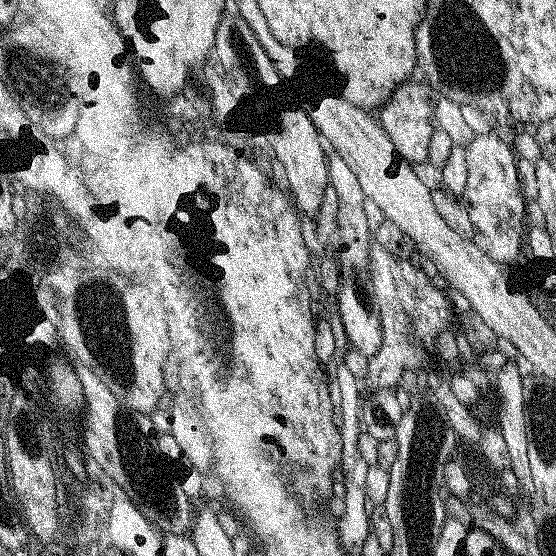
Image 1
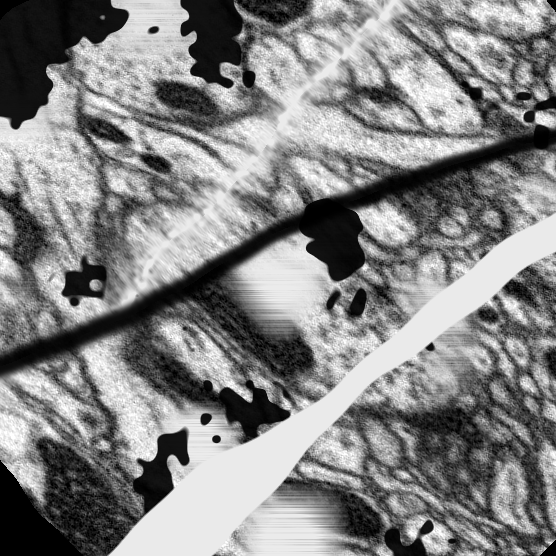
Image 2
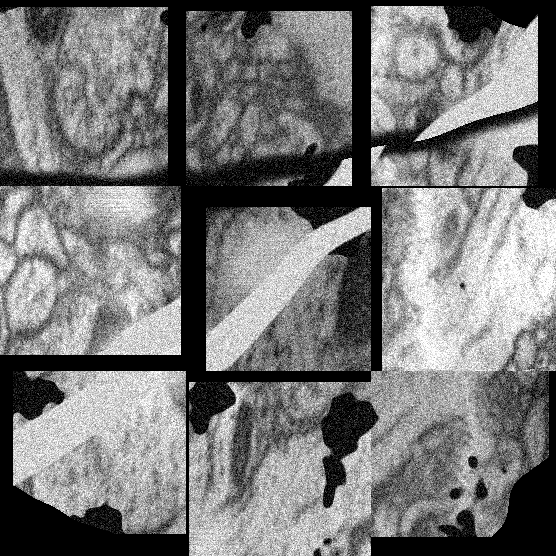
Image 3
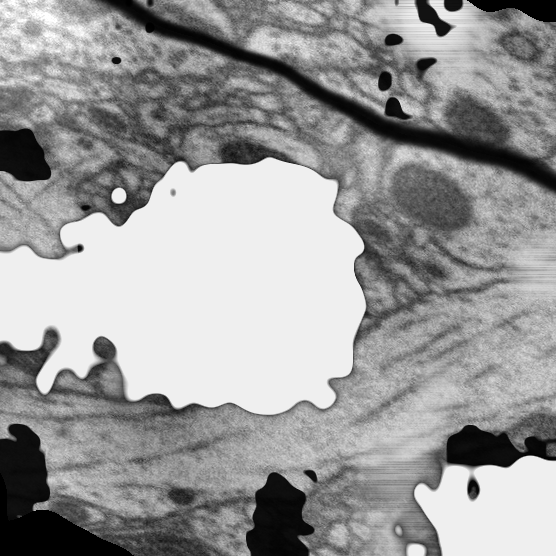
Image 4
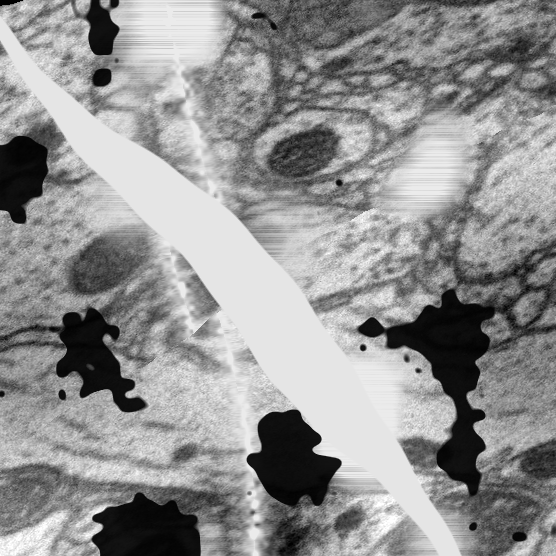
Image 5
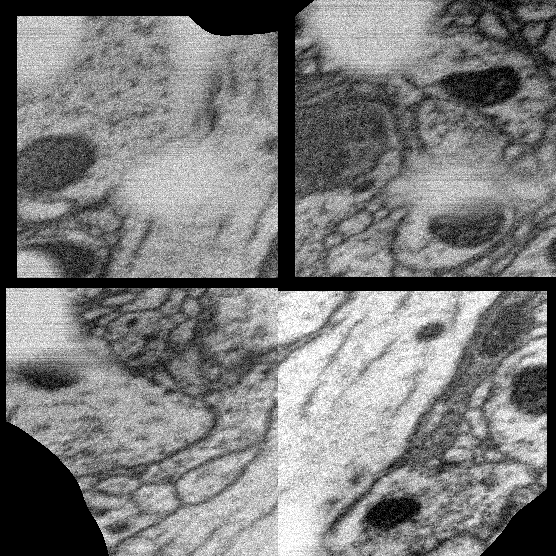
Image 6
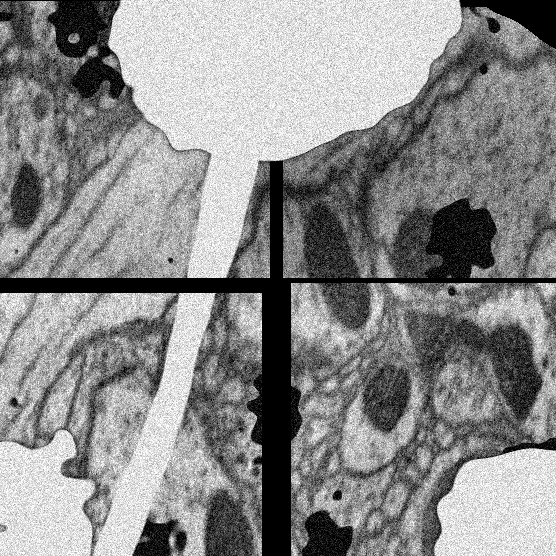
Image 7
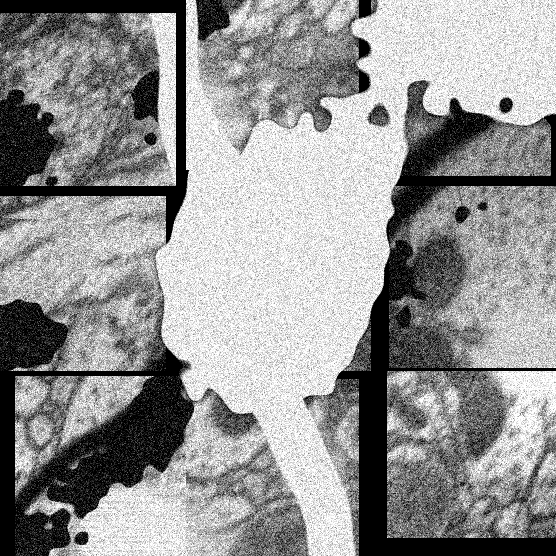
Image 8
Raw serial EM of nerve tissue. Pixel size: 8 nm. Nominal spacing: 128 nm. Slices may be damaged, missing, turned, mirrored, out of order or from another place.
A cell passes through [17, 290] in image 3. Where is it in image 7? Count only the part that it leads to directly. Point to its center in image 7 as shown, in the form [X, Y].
[555, 260]

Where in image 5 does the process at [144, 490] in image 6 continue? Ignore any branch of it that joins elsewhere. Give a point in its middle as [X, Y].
[524, 310]

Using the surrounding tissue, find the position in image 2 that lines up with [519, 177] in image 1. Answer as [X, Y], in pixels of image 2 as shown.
[406, 36]

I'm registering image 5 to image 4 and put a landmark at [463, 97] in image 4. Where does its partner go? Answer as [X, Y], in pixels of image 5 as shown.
[40, 115]

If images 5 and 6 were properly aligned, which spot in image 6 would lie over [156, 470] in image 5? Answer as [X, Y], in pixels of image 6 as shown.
[474, 321]

